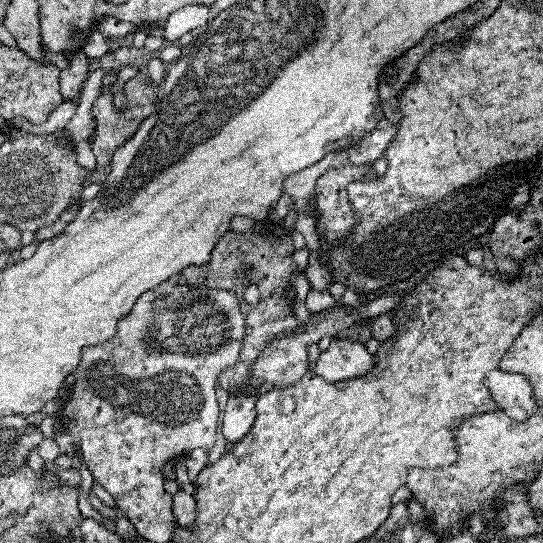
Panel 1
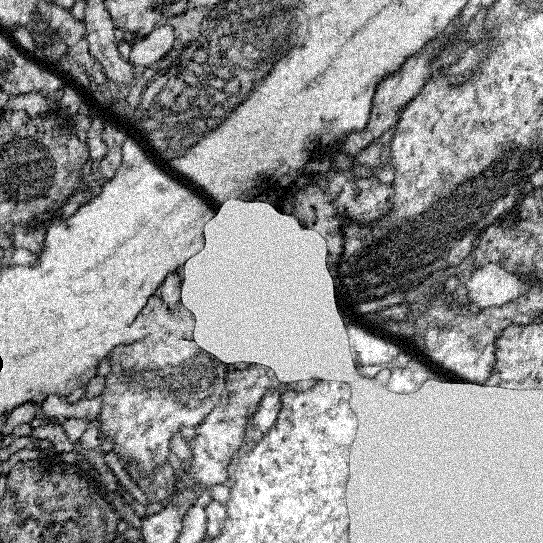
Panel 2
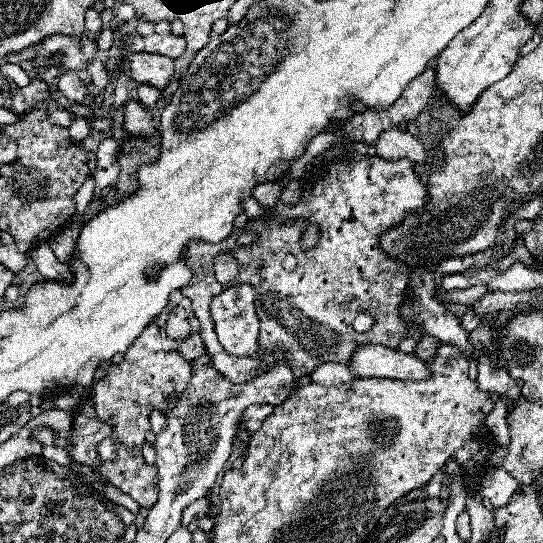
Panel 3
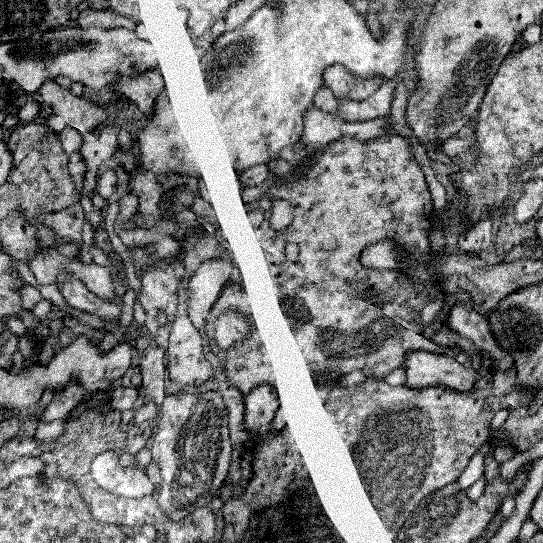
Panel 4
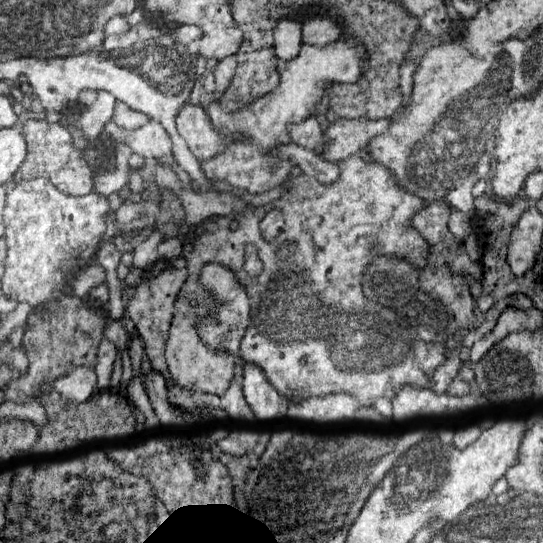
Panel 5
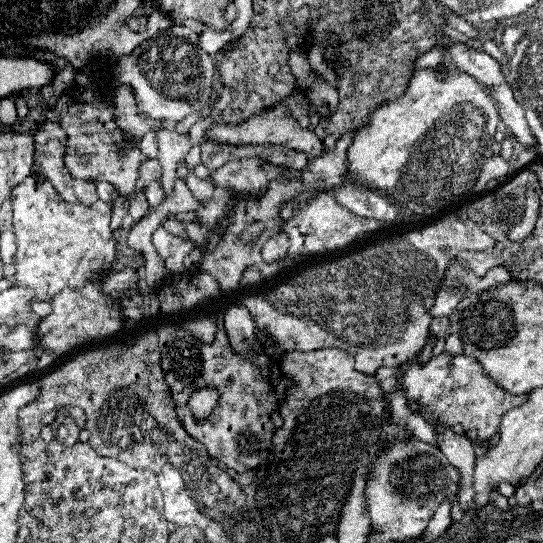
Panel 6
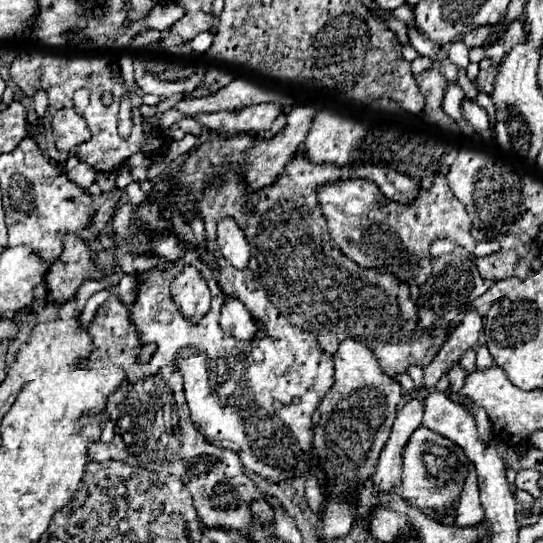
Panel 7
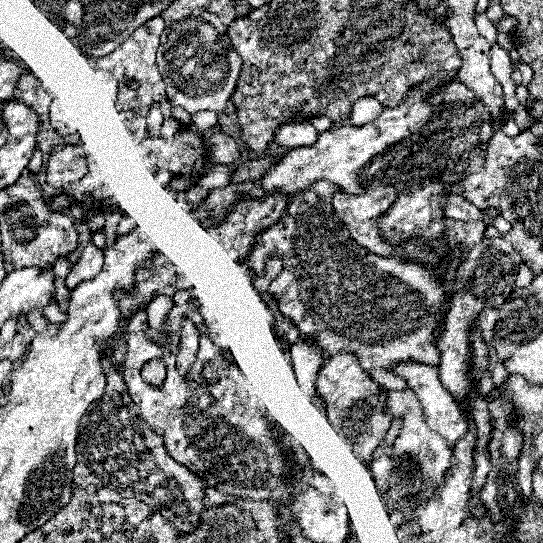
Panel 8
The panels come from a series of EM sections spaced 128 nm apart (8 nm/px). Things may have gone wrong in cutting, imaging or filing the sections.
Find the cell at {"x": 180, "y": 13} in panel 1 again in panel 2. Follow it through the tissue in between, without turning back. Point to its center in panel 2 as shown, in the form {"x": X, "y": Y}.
{"x": 161, "y": 42}

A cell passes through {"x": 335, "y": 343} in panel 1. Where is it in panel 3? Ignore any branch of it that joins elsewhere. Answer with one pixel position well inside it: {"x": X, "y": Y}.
{"x": 370, "y": 361}

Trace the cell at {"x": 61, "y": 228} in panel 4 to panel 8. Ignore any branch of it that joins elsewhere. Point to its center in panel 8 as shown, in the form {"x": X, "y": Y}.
{"x": 24, "y": 245}

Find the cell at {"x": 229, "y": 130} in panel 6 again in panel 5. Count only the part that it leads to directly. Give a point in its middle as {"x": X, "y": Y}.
{"x": 310, "y": 135}

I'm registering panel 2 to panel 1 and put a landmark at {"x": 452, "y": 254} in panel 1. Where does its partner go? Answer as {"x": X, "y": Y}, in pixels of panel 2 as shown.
{"x": 428, "y": 269}

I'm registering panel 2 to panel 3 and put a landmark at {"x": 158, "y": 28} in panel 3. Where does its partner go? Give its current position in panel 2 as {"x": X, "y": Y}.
{"x": 134, "y": 42}

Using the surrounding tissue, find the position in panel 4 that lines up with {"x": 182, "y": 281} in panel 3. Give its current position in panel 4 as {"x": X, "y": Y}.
{"x": 187, "y": 294}

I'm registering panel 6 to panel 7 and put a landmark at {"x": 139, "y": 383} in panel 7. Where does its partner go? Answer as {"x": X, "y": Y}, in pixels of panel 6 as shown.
{"x": 110, "y": 382}

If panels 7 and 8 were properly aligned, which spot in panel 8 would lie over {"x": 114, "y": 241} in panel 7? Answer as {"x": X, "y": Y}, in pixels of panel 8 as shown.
{"x": 105, "y": 271}

